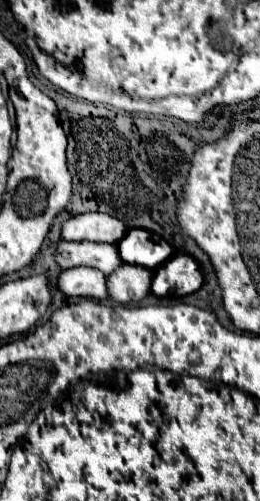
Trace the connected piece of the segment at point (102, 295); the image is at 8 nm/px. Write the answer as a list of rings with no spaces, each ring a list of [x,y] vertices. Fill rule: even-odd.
[[[67,269],[57,277],[57,289],[67,297],[89,297],[89,299],[107,299],[105,275],[97,269]]]

